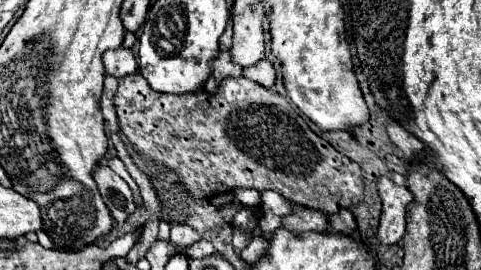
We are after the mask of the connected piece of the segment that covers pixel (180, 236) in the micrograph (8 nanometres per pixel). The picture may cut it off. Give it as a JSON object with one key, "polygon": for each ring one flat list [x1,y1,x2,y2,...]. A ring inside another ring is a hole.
{"polygon":[[171,220,169,226,171,226,171,240,177,244,177,252,183,252,189,244,201,240,201,234,197,234,191,226,187,226,181,220]]}

